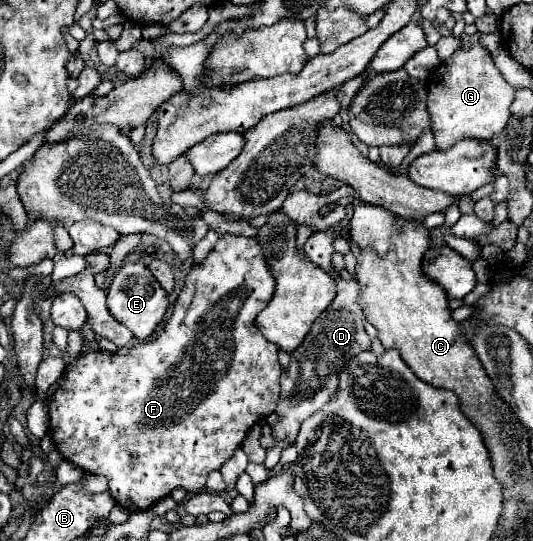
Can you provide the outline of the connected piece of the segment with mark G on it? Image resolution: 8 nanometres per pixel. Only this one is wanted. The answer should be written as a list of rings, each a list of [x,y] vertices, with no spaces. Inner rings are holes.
[[[480,41],[466,49],[458,49],[438,65],[428,83],[428,115],[436,147],[448,149],[464,137],[492,139],[506,127],[512,101],[514,87],[506,83],[502,73],[496,69],[490,51]]]

